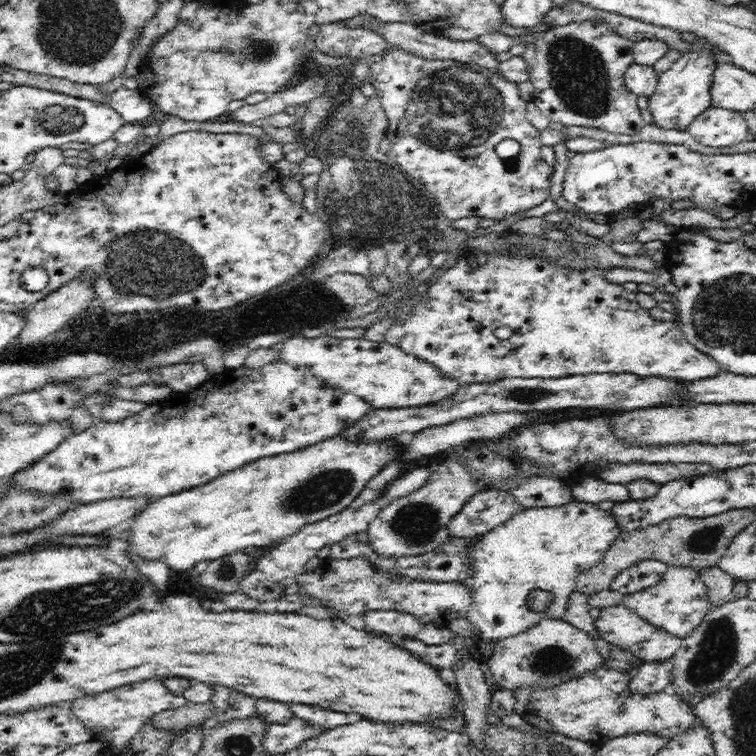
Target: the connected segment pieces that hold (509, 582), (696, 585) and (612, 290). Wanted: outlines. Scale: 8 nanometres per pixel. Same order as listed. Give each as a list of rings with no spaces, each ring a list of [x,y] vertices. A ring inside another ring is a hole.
[[[575,498],[560,506],[526,509],[480,538],[481,545],[476,552],[477,572],[469,583],[474,608],[468,614],[477,628],[477,635],[469,639],[455,636],[451,641],[434,646],[408,637],[402,646],[422,654],[426,662],[438,668],[452,668],[462,648],[467,648],[479,662],[487,660],[499,639],[525,632],[540,619],[561,619],[568,596],[576,592],[578,574],[596,566],[619,533],[608,511]],[[533,590],[550,593],[542,611],[534,611],[534,606],[530,606],[529,594]]]
[[[669,565],[669,569],[657,585],[640,593],[625,595],[623,604],[652,626],[664,629],[680,639],[692,634],[713,607],[708,587],[701,579],[700,571],[676,565]]]
[[[522,240],[522,242],[506,242],[507,246],[499,247],[498,250],[490,250],[482,252],[469,250],[465,254],[457,257],[456,264],[447,269],[442,276],[435,277],[433,283],[428,290],[422,295],[422,300],[416,302],[412,306],[410,312],[398,317],[390,324],[390,328],[386,330],[386,339],[384,342],[402,350],[407,354],[414,354],[422,358],[426,362],[433,363],[440,371],[446,372],[446,375],[453,375],[454,378],[460,379],[464,384],[472,383],[491,383],[501,381],[506,377],[518,378],[553,378],[559,379],[564,377],[578,377],[578,374],[604,374],[604,372],[614,372],[614,374],[636,374],[636,376],[664,376],[664,378],[678,378],[678,380],[698,380],[698,378],[706,378],[710,374],[718,374],[718,364],[714,364],[714,360],[710,360],[706,354],[698,352],[694,346],[686,341],[680,323],[678,320],[662,321],[656,320],[648,314],[648,309],[643,308],[636,300],[635,293],[629,293],[622,284],[615,284],[606,278],[608,268],[600,266],[564,266],[557,259],[549,258],[549,255],[541,254],[541,251],[530,249],[530,243]],[[476,327],[485,328],[483,332],[477,332]],[[497,327],[510,327],[513,334],[506,341],[499,341],[493,334]]]

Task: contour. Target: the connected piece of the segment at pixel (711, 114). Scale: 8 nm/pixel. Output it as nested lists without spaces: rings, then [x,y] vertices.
[[[712,106],[698,115],[686,131],[698,143],[715,147],[732,146],[750,137],[744,113]]]

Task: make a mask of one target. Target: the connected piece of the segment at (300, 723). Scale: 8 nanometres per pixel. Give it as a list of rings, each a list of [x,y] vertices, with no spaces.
[[[292,715],[282,722],[270,724],[265,738],[265,749],[272,755],[281,755],[297,749],[306,741],[324,734],[328,728]]]

